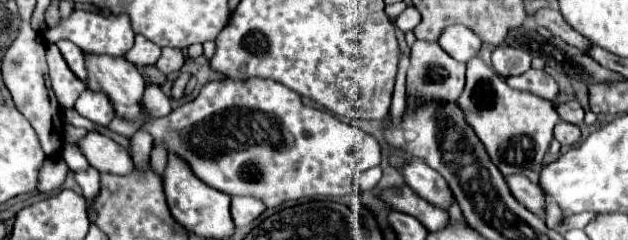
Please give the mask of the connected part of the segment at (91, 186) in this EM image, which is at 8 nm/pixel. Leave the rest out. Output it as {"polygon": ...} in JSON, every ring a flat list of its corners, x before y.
{"polygon":[[95,168,83,170,83,172,75,172,75,180,83,190,83,196,87,198,87,214,89,220,95,222,97,220,97,210,95,210,95,202,97,202,97,194,101,192,101,174]]}

